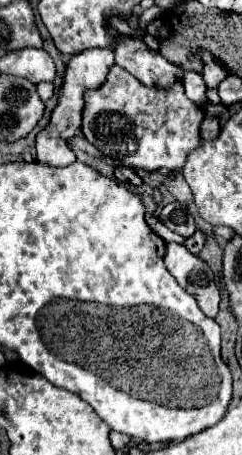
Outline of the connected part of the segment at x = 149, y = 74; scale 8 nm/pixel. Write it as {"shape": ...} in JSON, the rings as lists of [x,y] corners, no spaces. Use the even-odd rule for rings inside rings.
{"shape":[[[127,39],[115,45],[115,63],[139,79],[145,87],[171,89],[183,83],[183,69],[169,63],[161,53],[151,51],[139,39]]]}

